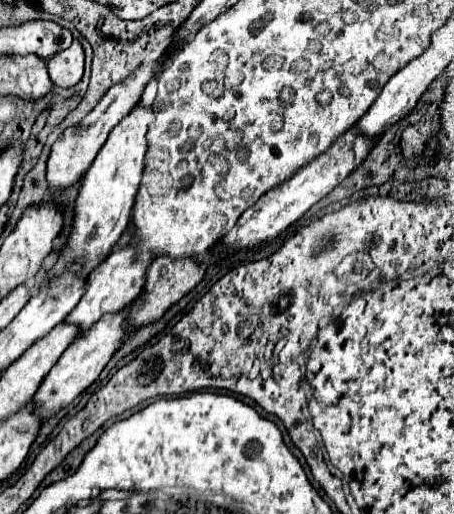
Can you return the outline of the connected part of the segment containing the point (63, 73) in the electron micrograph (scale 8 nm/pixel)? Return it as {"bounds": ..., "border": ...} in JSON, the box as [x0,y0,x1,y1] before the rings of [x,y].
{"bounds":[47,41,85,89],"border":[[[73,41],[71,47],[65,49],[63,53],[53,55],[47,61],[47,71],[53,85],[63,87],[63,89],[77,85],[83,77],[83,59],[85,55],[79,41]]]}

